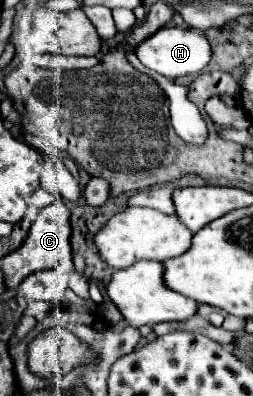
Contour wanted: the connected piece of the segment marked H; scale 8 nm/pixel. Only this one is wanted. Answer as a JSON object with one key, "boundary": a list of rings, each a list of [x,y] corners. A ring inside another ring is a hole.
{"boundary":[[[162,27],[158,33],[154,33],[152,37],[148,37],[146,41],[140,43],[140,47],[136,49],[136,55],[146,69],[156,71],[170,79],[178,79],[178,77],[186,77],[186,75],[202,71],[212,59],[212,47],[210,47],[210,41],[206,39],[206,35],[198,29]]]}

